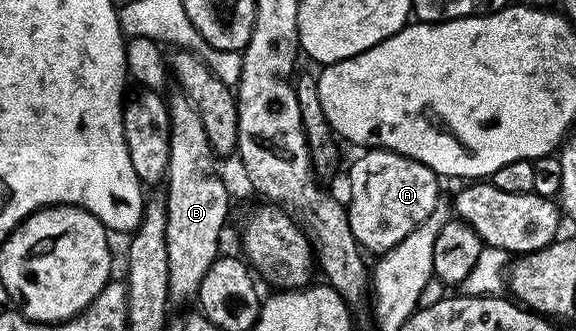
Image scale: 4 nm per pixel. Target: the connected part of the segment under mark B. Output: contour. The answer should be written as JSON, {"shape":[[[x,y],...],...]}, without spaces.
{"shape":[[[176,92],[168,103],[168,173],[166,193],[166,256],[170,264],[168,301],[192,302],[202,284],[202,276],[221,253],[220,233],[228,218],[228,190],[218,175],[212,174],[214,151],[206,136],[202,116],[183,92]]]}

